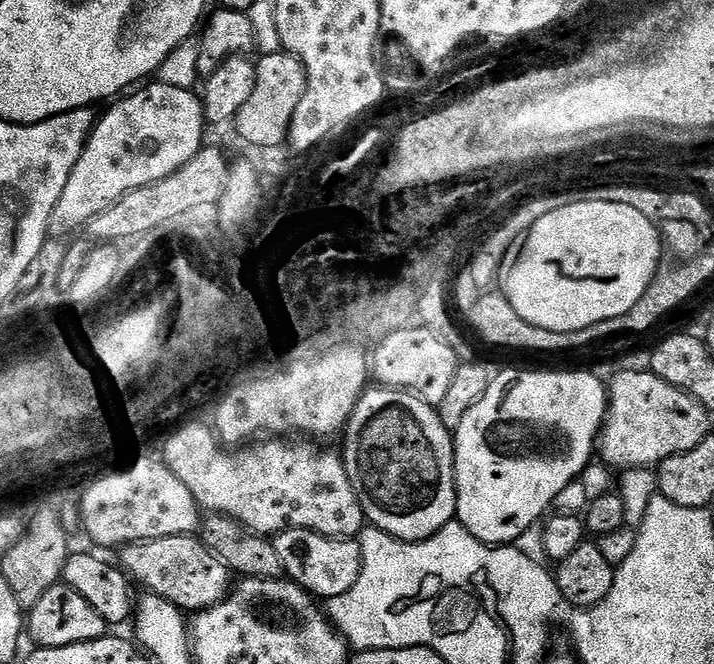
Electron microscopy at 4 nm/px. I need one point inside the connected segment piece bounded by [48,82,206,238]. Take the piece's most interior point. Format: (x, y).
(144, 138)

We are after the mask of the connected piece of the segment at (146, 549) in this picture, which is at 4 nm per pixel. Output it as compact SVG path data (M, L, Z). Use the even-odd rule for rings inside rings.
M192 534L125 544L118 555L119 567L139 587L141 584L151 595L166 598L166 602L188 614L199 614L221 604L234 584L233 573L229 572L228 567L204 545L203 539Z

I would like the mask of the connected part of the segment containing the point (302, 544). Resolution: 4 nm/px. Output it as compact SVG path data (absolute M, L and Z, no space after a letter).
M287 528L285 532L279 532L272 540L274 550L278 550L278 559L284 567L284 576L299 586L305 588L314 598L327 602L346 594L358 582L358 574L362 574L362 550L359 539L339 540L333 536L323 536L314 530L305 528Z

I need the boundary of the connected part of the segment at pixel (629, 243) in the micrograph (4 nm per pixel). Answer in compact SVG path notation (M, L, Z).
M576 200L570 206L562 206L546 214L546 218L538 218L538 222L534 222L534 226L522 241L522 247L519 249L520 257L517 258L516 265L513 266L512 273L508 276L508 288L506 284L508 301L510 306L514 306L514 310L518 310L518 318L526 318L526 322L534 326L542 326L542 330L573 332L574 330L586 330L586 326L594 326L598 322L613 320L634 310L634 306L638 306L638 298L642 298L642 294L646 294L646 290L652 285L656 273L662 267L660 244L662 245L662 236L656 225L650 222L650 218L646 218L646 214L638 214L634 206L626 206L618 202L578 202Z

